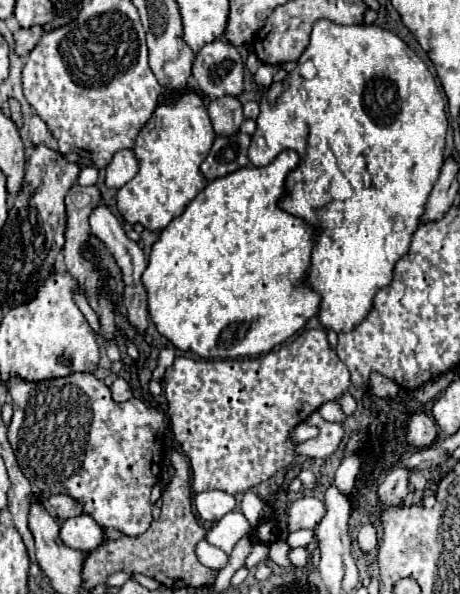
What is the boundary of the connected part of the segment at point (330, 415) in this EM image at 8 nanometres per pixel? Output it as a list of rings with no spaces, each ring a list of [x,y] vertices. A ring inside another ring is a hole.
[[[334,400],[322,404],[322,406],[318,408],[318,412],[320,412],[320,416],[322,416],[324,420],[328,420],[328,422],[342,422],[342,420],[344,420],[344,414],[342,414],[338,402],[334,402]]]

